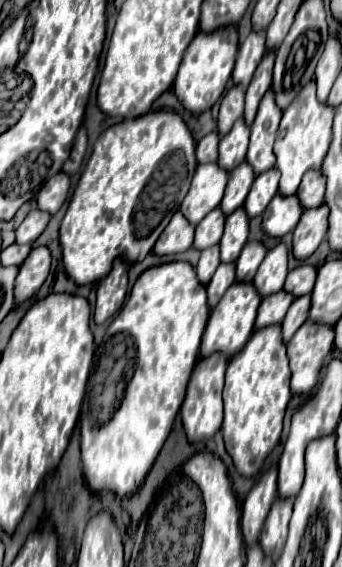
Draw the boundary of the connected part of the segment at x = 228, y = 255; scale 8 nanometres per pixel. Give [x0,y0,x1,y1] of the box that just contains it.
[220,209,248,263]

